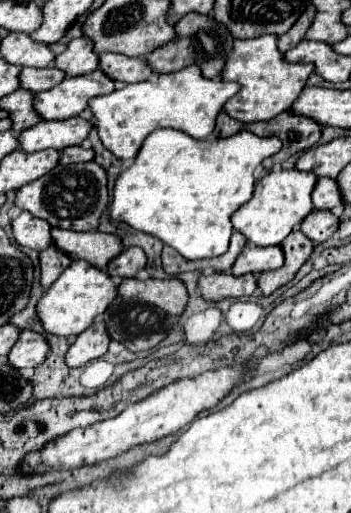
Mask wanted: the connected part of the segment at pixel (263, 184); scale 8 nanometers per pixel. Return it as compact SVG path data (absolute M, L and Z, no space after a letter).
M296 169L270 171L256 183L252 199L232 215L234 231L242 233L246 241L256 247L280 245L288 237L288 233L312 213L314 207L310 201L310 193L314 189L314 179L314 173L298 173Z

